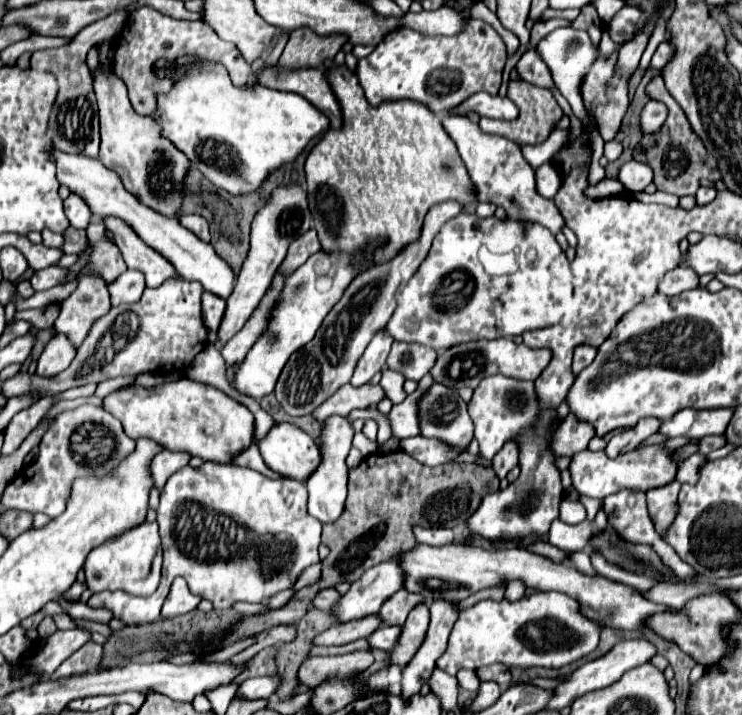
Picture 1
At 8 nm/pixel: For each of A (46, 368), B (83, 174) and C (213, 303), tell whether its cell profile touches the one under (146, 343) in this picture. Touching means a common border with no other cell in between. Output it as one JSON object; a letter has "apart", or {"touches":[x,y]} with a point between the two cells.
{"A":{"touches":[61,372]},"B":{"touches":[192,280]},"C":{"touches":[203,317]}}

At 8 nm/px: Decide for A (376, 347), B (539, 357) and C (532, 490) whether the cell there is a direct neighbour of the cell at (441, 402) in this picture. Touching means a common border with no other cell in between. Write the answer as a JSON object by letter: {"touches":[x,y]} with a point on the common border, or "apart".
{"A":"apart","B":{"touches":[446,385]},"C":{"touches":[471,419]}}

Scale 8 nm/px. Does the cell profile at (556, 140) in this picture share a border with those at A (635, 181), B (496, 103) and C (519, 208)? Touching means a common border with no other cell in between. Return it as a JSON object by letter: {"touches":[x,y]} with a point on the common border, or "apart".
{"A":"apart","B":"apart","C":{"touches":[525,158]}}

